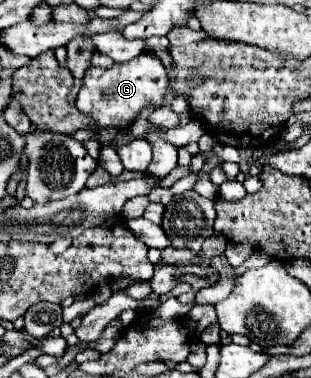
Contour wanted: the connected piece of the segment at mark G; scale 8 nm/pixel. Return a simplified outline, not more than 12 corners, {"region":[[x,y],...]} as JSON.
{"region":[[143,53],[87,69],[75,103],[103,127],[129,129],[163,103],[169,79]]}

